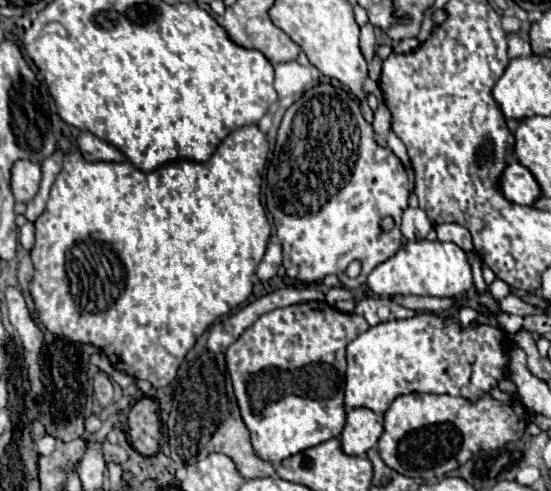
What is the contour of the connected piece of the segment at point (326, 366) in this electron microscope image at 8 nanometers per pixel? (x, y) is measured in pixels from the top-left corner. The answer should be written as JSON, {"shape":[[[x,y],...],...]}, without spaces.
{"shape":[[[305,302],[263,314],[251,328],[247,328],[239,336],[237,342],[227,348],[227,370],[231,374],[237,404],[251,432],[251,442],[257,456],[269,462],[281,462],[305,448],[317,446],[341,434],[345,426],[345,348],[367,328],[369,324],[363,316],[339,312],[327,302]]]}

